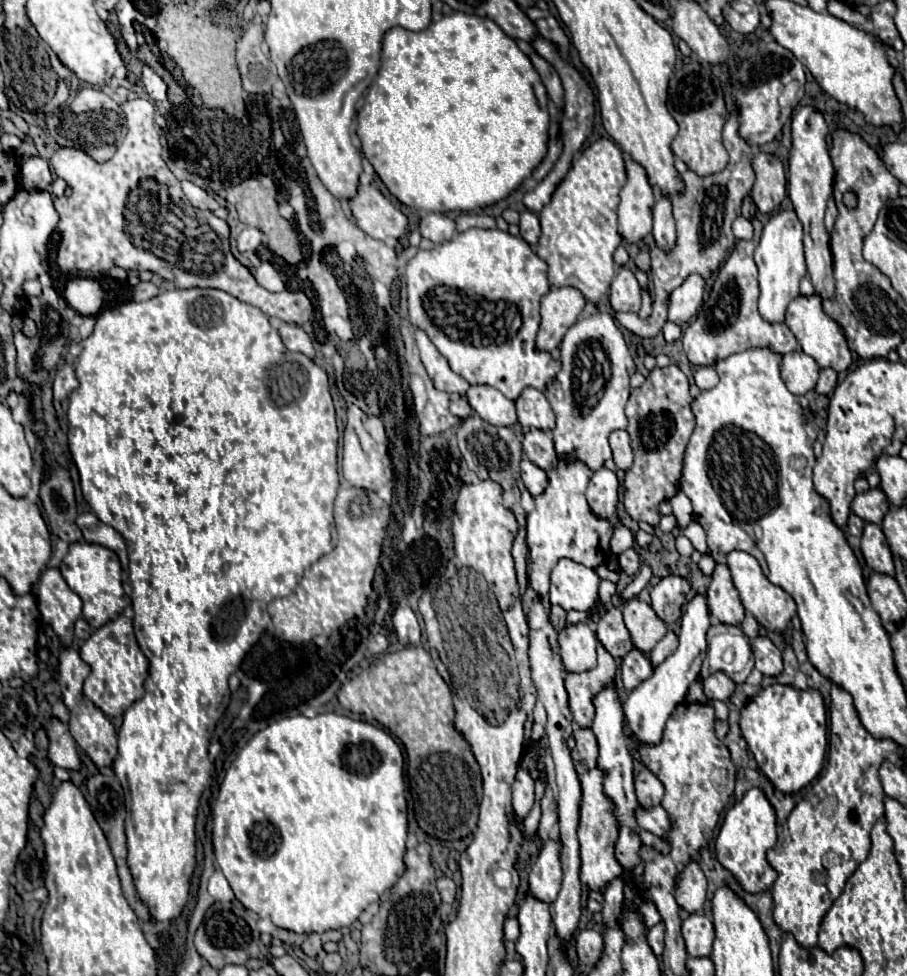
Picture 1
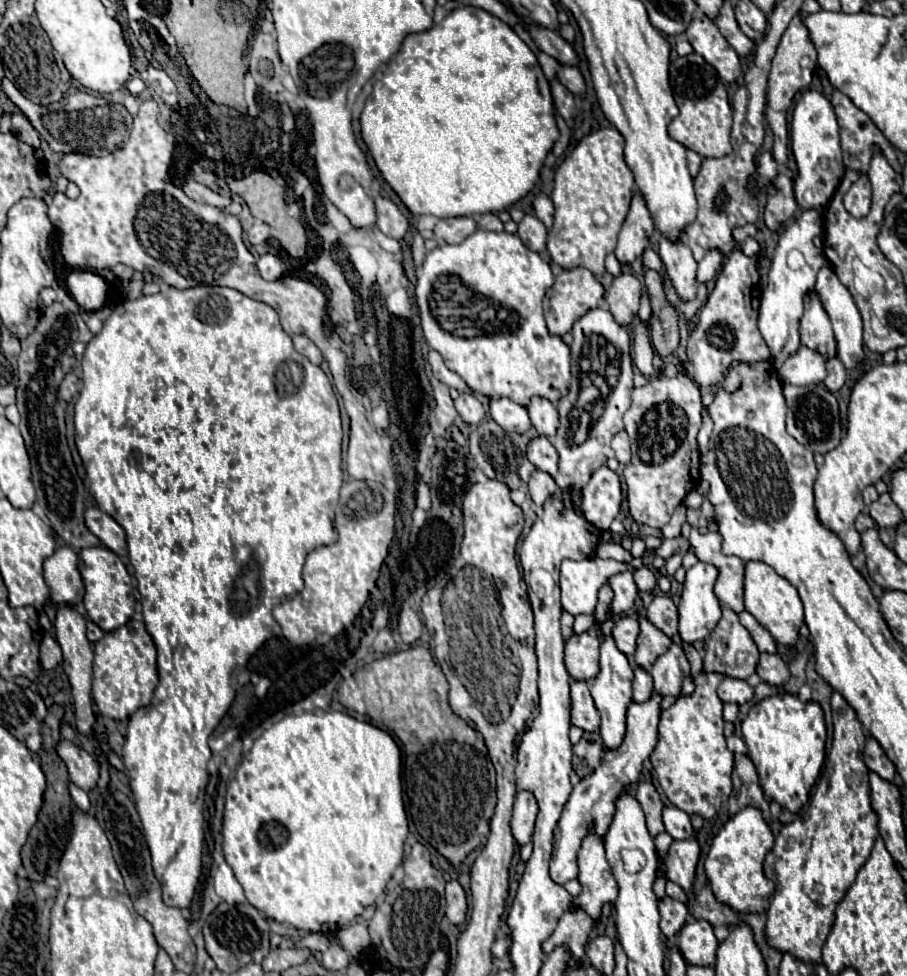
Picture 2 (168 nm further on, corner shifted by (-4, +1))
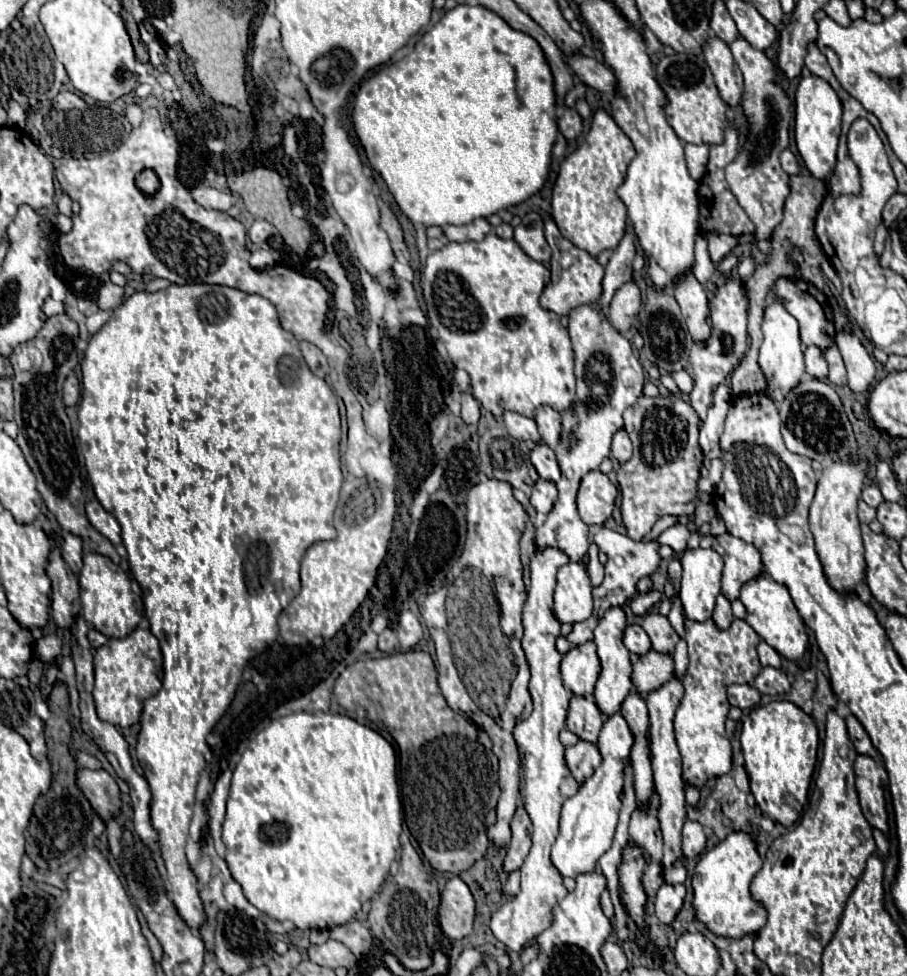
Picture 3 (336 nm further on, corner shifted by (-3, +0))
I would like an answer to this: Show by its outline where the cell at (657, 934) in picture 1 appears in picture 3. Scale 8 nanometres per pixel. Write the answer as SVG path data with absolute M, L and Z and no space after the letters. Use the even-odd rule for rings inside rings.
M661 885L655 893L655 917L659 923L671 925L677 917L677 913L683 907L685 899L685 887L683 885Z

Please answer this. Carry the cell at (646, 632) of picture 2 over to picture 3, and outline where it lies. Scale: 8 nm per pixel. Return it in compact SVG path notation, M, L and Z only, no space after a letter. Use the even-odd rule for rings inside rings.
M655 649L641 655L633 665L633 685L639 693L649 693L673 677L673 657L669 653L659 653Z

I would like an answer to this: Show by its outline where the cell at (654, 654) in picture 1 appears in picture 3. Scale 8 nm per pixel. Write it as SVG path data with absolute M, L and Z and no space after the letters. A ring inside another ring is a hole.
M671 677L665 685L645 695L647 709L649 709L649 725L651 725L651 753L653 753L653 779L657 793L661 797L661 807L657 811L661 831L663 831L663 867L675 865L675 861L685 861L685 855L681 851L681 827L685 817L685 785L681 779L681 755L675 745L673 737L673 715L679 707L679 701L683 699L683 683L679 677Z

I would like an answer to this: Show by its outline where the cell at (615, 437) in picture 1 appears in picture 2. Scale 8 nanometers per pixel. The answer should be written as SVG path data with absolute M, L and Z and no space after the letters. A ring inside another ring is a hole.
M618 432L612 438L612 450L618 458L620 464L628 464L630 462L630 442L628 442L628 434L626 432Z

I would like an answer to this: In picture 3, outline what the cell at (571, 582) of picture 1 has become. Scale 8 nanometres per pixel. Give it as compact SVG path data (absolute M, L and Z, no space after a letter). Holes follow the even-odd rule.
M567 563L557 571L553 611L561 623L579 623L593 613L591 579L585 563Z

